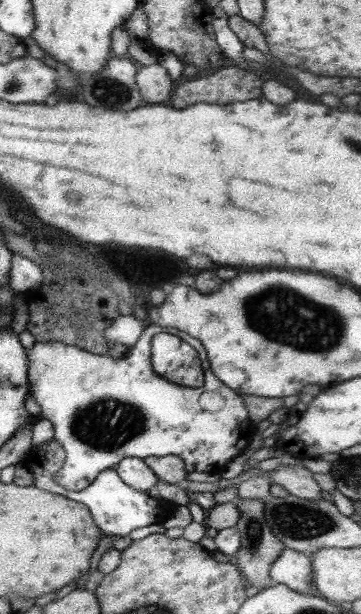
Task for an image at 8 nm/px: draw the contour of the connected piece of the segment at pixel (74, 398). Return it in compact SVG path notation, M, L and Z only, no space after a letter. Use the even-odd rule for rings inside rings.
M148 323L140 340L128 348L125 356L117 359L107 354L93 354L80 347L61 342L36 342L27 349L27 356L30 393L42 409L40 417L53 423L55 433L53 437L65 451L65 462L53 476L55 482L67 490L82 491L95 481L100 472L114 468L126 457L178 456L185 463L187 473L221 472L230 461L245 451L255 432L255 426L249 419L249 411L241 395L224 385L212 373L207 352L201 341L174 327L163 328ZM160 332L170 332L180 337L201 354L205 379L202 387L193 388L172 383L152 369L150 341L154 334ZM204 391L218 391L226 400L224 408L214 412L203 410L198 399Z

